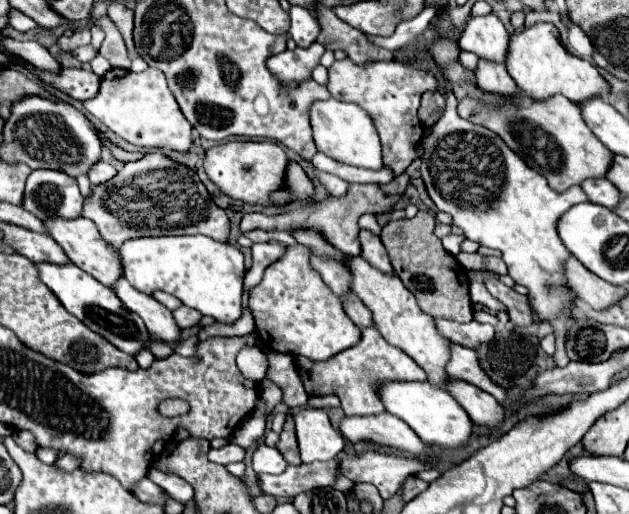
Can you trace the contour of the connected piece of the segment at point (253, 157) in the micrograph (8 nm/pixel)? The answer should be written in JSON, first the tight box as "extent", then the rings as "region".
{"extent":[204,142,288,206],"region":[[[222,142],[210,150],[206,150],[204,170],[208,178],[230,198],[240,200],[244,204],[256,206],[282,206],[276,204],[270,194],[284,188],[284,176],[288,168],[286,152],[274,142]]]}

